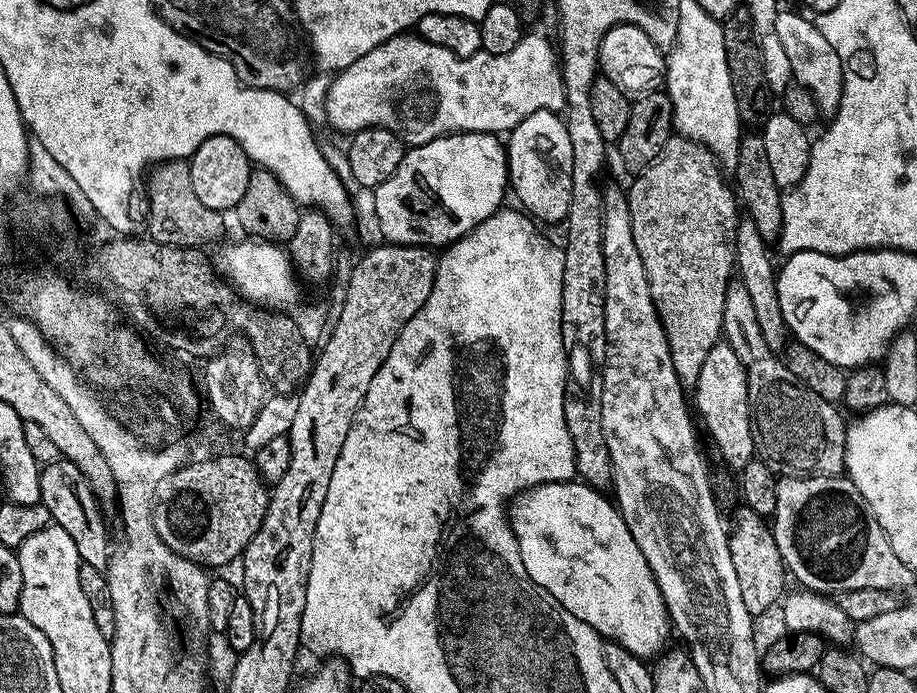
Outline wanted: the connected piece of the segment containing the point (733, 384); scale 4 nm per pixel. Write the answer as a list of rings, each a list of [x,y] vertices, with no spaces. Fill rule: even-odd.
[[[718,342],[712,347],[710,354],[706,354],[706,362],[702,362],[694,395],[695,415],[702,428],[704,423],[717,454],[735,470],[747,466],[753,460],[756,450],[752,437],[752,404],[748,401],[746,370],[738,359],[738,354],[734,354],[727,342]]]

